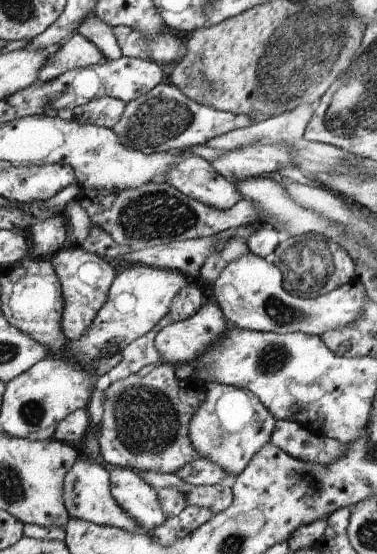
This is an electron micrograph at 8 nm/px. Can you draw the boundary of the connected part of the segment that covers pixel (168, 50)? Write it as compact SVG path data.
M114 26L113 33L125 56L153 60L167 69L181 63L187 53L187 42L171 33L147 37L139 29L127 26Z

